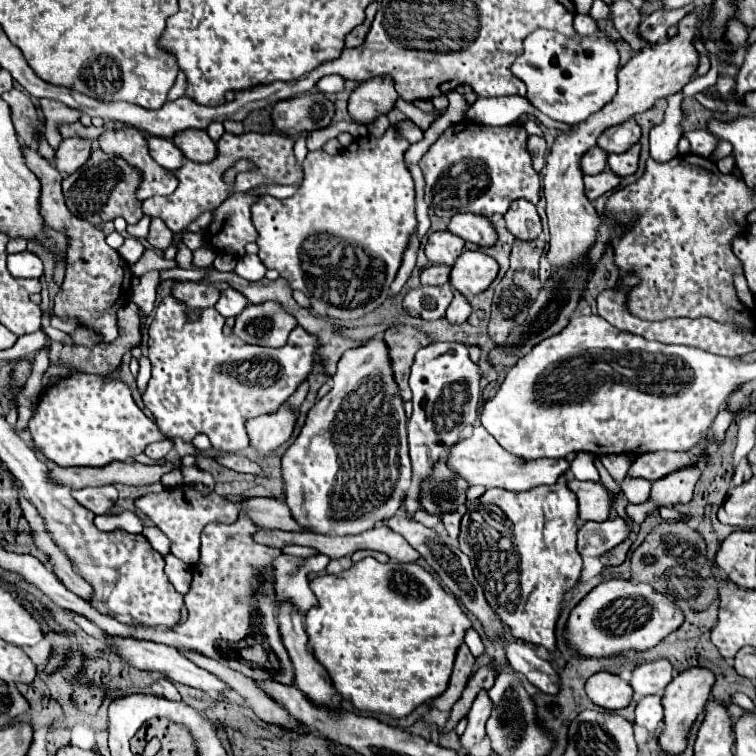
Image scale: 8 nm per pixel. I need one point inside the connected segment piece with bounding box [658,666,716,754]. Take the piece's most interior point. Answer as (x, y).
(685, 696)

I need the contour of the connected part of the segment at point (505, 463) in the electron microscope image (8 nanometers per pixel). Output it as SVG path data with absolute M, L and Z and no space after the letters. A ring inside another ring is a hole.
M478 426L474 428L474 434L470 438L452 446L450 456L448 456L448 466L452 466L452 470L456 470L460 478L468 480L470 486L482 484L488 488L496 486L504 490L522 492L540 484L556 484L556 480L568 472L570 462L566 458L558 458L558 460L556 458L536 458L536 460L516 458L514 454L500 448L500 444L486 432L486 428Z

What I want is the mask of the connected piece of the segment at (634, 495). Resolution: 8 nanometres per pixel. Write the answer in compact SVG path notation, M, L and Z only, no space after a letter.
M626 476L620 483L620 486L629 502L640 504L649 498L651 482L643 478L630 478Z

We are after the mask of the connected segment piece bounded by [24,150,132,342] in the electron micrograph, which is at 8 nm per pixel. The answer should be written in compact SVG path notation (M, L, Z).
M24 150L24 158L28 168L38 176L42 182L42 216L46 224L68 238L68 268L64 282L60 286L60 292L54 298L54 314L60 318L74 318L80 326L92 328L102 334L106 342L112 342L118 338L118 324L116 324L116 312L130 302L132 294L132 270L130 266L120 258L116 250L112 250L106 244L106 236L102 230L98 230L94 224L74 216L62 196L62 176L60 172L46 162L36 150Z

